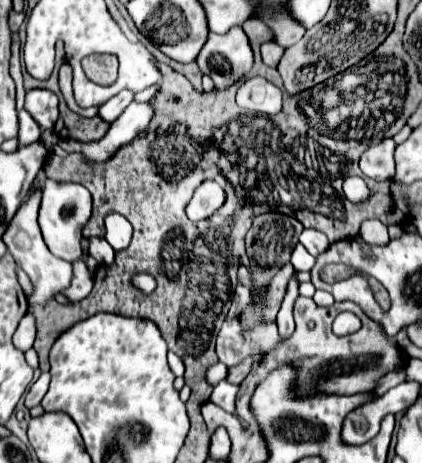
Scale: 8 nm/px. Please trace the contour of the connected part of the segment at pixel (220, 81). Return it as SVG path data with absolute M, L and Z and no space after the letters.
M232 27L224 35L210 33L196 57L200 71L212 77L220 89L240 81L252 69L252 61L252 49L242 27Z

